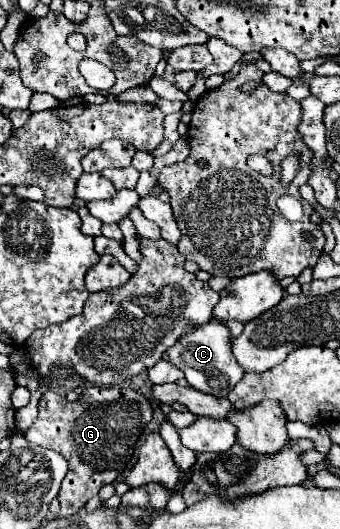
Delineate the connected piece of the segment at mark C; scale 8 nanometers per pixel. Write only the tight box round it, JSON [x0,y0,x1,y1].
[168,319,244,397]

